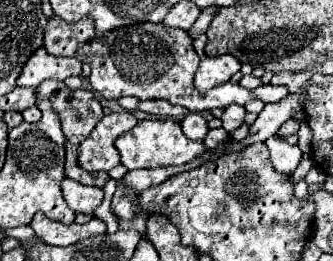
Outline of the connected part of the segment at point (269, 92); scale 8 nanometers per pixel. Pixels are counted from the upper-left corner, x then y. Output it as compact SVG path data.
M271 84L259 86L259 88L251 90L251 92L253 92L253 98L257 98L257 100L261 100L265 104L279 102L279 100L283 100L289 93L287 88L283 88L283 86L271 86Z

